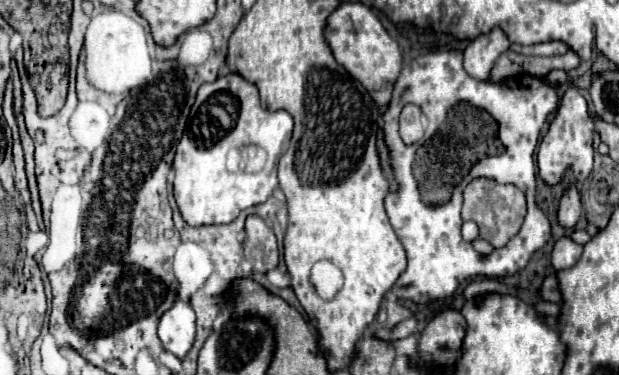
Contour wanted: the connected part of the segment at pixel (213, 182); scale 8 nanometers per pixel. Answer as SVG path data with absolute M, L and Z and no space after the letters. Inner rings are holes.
M240 74L222 76L210 84L204 84L198 90L196 102L190 110L186 130L178 142L176 156L174 156L174 198L178 210L186 224L190 226L204 226L204 224L228 224L232 222L242 210L266 202L274 188L278 188L276 166L278 158L282 156L286 144L292 138L292 116L284 110L270 112L260 106L258 88L246 82ZM234 106L228 114L224 108Z

